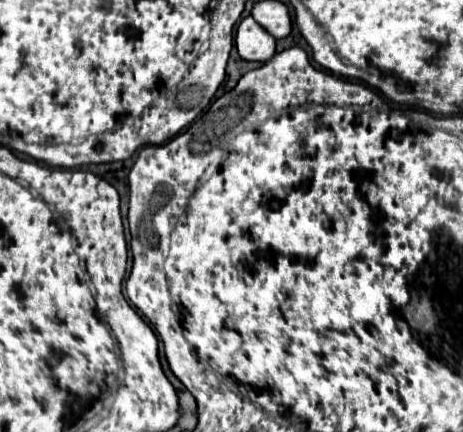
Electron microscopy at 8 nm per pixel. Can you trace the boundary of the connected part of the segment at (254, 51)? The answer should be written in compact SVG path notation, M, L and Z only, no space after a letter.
M251 16L241 20L235 36L239 56L251 62L267 62L275 54L275 38L267 34Z

